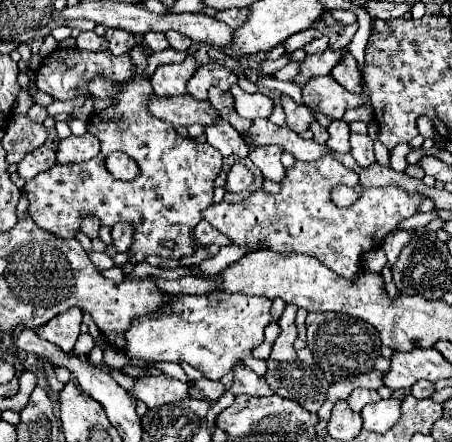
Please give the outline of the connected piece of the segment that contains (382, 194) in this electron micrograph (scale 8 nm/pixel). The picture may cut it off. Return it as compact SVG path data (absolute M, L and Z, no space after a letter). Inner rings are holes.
M322 157L312 163L296 161L294 167L286 169L286 179L280 183L278 195L268 195L260 189L242 203L214 203L204 211L204 219L234 245L246 247L248 253L256 249L274 249L282 255L312 255L334 273L354 281L362 269L362 255L382 243L382 239L396 231L404 219L416 215L426 197L408 193L396 185L372 187L362 189L356 203L342 209L330 199L336 185L358 187L360 179L352 169L334 161L334 157Z

